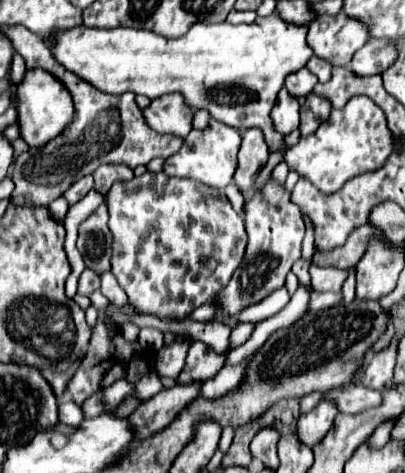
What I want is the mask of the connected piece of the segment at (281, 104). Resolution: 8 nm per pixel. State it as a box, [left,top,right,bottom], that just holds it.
[271,87,299,135]

